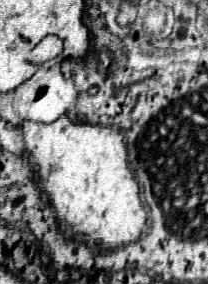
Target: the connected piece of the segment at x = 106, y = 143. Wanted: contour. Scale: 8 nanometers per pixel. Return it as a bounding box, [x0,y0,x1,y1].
[25,116,147,250]

